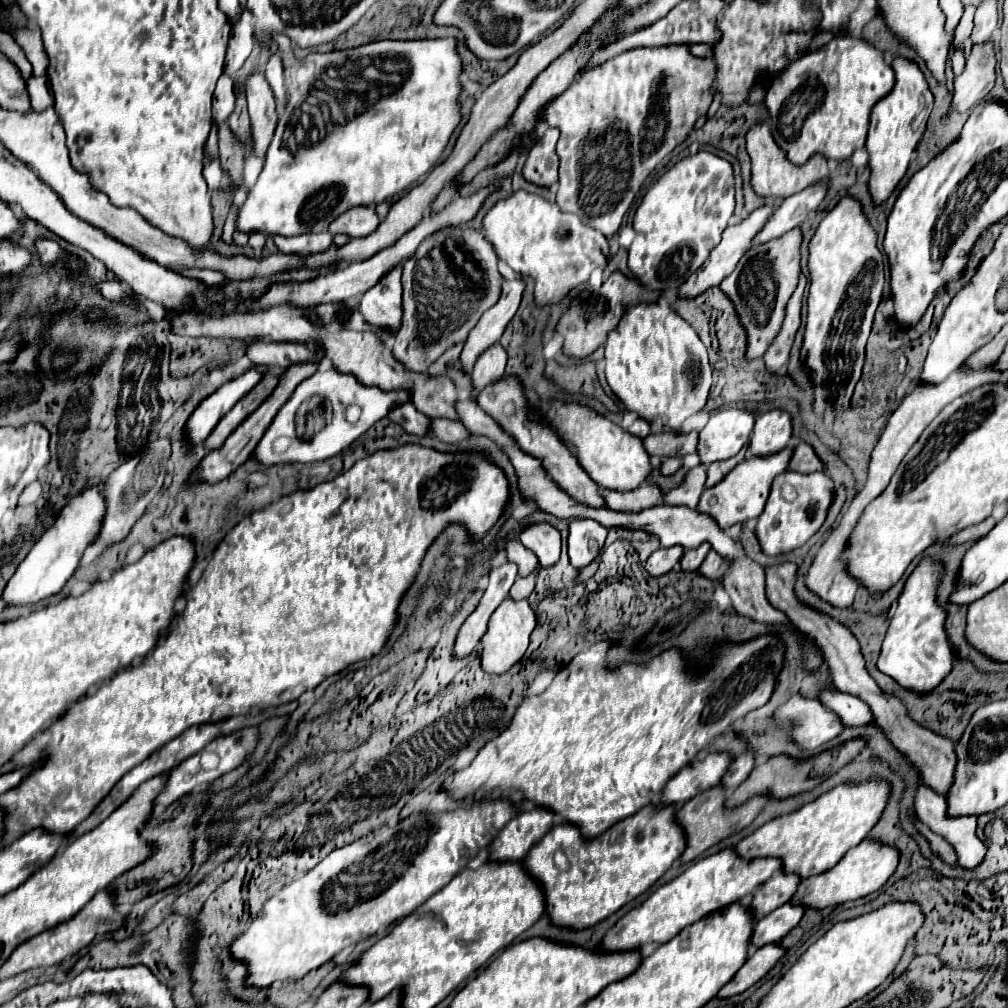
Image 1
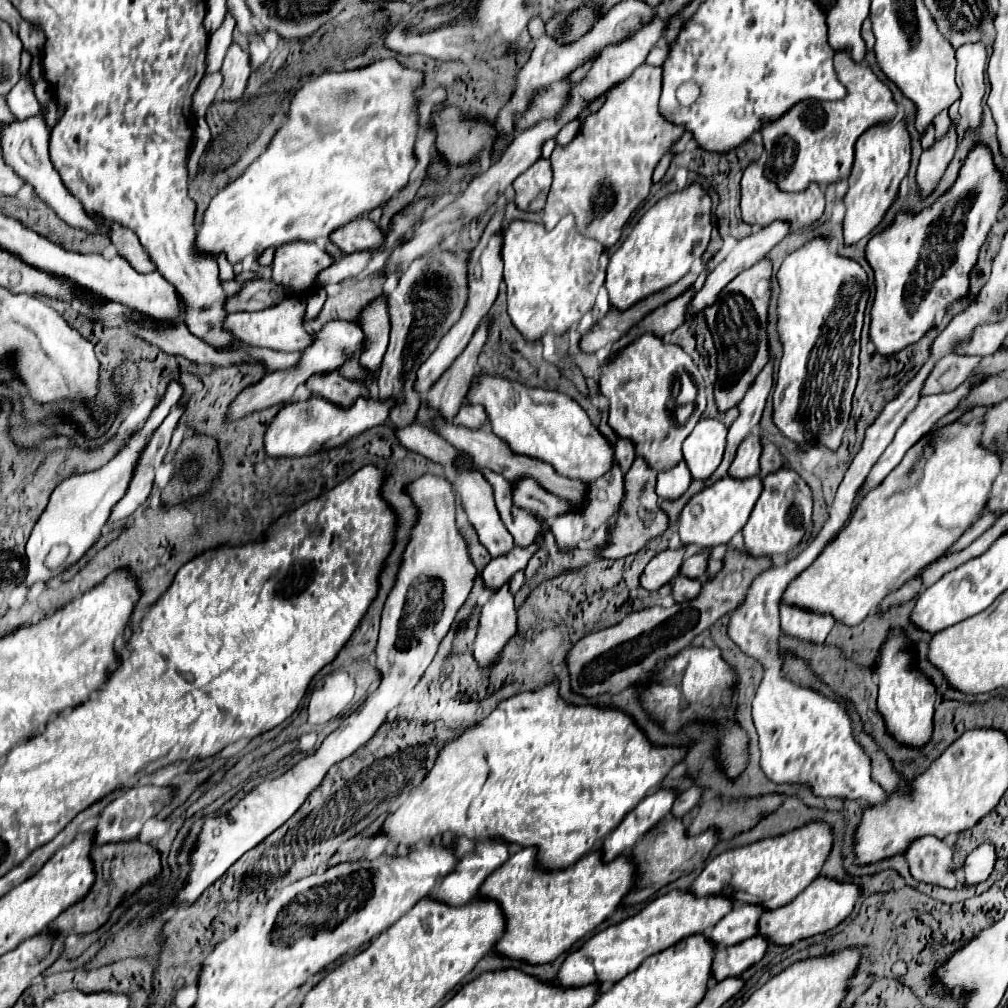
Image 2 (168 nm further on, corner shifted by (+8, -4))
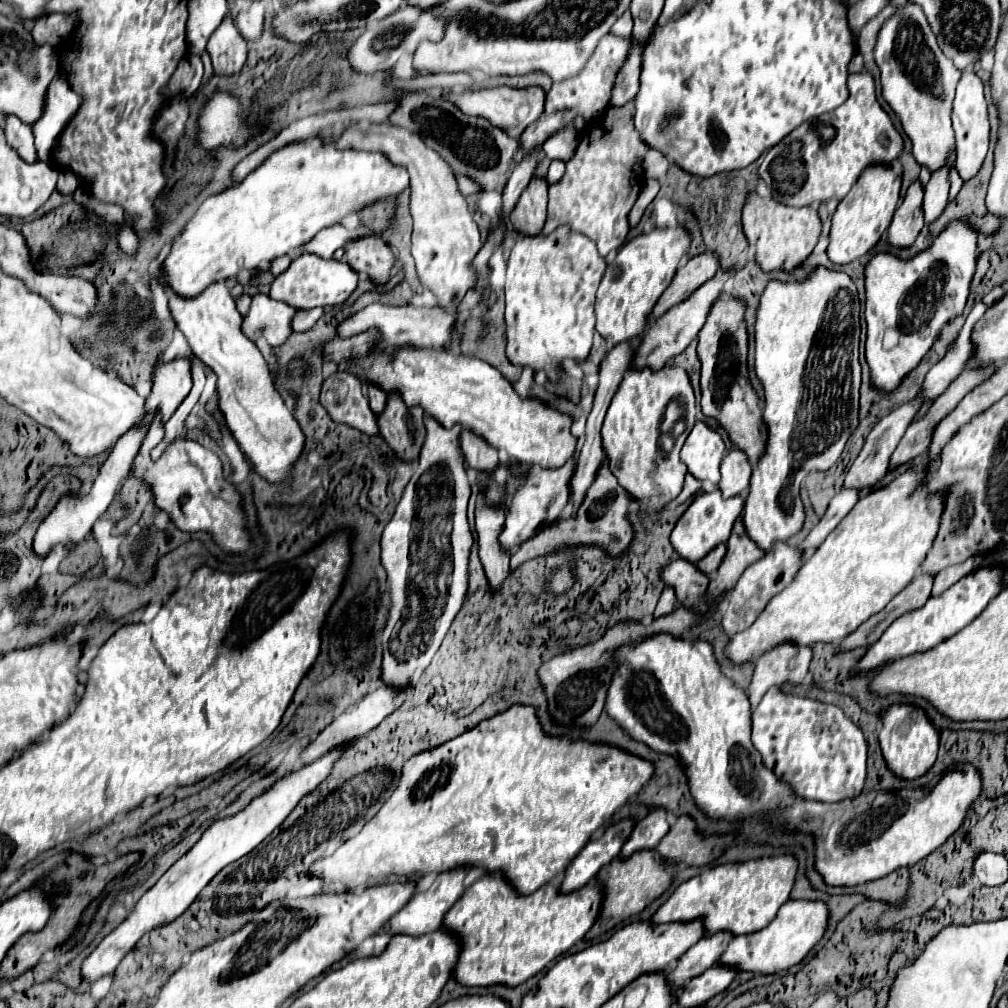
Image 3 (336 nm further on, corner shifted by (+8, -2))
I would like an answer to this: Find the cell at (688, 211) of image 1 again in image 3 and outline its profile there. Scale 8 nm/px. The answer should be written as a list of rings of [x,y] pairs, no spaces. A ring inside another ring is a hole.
[[[684,224],[672,228],[652,228],[628,240],[614,260],[606,266],[604,278],[598,288],[596,302],[596,330],[602,336],[612,336],[614,344],[634,340],[646,326],[646,316],[654,308],[660,294],[670,286],[680,264],[688,258],[692,234]]]

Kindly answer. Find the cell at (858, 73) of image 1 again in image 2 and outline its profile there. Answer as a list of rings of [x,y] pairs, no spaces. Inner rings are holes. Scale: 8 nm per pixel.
[[[836,52],[834,66],[840,84],[846,88],[846,98],[838,102],[800,102],[776,124],[772,122],[760,130],[768,156],[764,174],[784,192],[802,192],[812,182],[828,186],[848,178],[854,162],[856,140],[868,128],[888,124],[898,114],[892,92],[874,76],[870,68],[850,62],[850,58],[842,52]]]

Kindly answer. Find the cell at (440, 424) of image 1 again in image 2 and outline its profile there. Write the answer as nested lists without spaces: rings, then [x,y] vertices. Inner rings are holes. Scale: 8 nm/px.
[[[456,470],[454,486],[462,498],[462,508],[468,516],[468,522],[476,528],[476,534],[488,552],[492,556],[498,556],[510,550],[510,546],[514,546],[514,540],[506,526],[500,522],[490,484],[486,482],[484,486],[484,482],[486,480],[482,480],[482,474],[478,474],[478,470]]]

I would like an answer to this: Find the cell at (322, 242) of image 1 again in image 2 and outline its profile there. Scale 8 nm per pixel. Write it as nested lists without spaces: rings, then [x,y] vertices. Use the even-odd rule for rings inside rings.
[[[292,242],[280,246],[274,256],[272,278],[292,290],[294,296],[308,298],[318,288],[318,274],[336,260],[314,242]]]

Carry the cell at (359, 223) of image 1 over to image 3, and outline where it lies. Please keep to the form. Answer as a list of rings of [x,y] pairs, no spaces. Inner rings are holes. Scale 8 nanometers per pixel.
[[[368,234],[356,240],[350,240],[346,246],[346,262],[352,270],[358,270],[370,278],[374,278],[378,284],[388,282],[390,270],[394,264],[394,254],[390,252],[388,244],[378,234]]]

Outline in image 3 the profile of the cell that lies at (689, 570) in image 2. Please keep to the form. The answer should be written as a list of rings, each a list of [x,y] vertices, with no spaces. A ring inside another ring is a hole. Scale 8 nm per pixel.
[[[720,544],[720,546],[714,548],[712,552],[708,552],[702,560],[698,560],[696,566],[700,568],[700,572],[704,572],[706,576],[710,576],[710,574],[720,566],[720,562],[722,562],[722,558],[724,558],[724,552],[726,552],[726,546]]]

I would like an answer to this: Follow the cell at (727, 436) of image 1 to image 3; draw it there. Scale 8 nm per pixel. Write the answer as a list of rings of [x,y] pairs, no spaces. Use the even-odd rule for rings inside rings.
[[[696,422],[682,446],[680,456],[694,478],[718,484],[718,468],[724,456],[724,440],[714,428],[710,428],[704,422]]]

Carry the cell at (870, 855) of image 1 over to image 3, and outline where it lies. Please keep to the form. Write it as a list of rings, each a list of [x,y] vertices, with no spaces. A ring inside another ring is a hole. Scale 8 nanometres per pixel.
[[[788,900],[780,910],[778,916],[762,930],[736,936],[726,952],[722,954],[722,964],[732,964],[738,970],[752,970],[758,974],[772,974],[788,970],[790,966],[798,964],[826,934],[830,920],[830,908],[822,900]]]

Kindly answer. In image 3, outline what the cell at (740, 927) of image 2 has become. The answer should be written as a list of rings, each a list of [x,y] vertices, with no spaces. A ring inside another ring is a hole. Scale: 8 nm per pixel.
[[[722,930],[722,932],[714,932],[698,940],[698,944],[694,944],[670,970],[670,982],[682,988],[690,978],[708,970],[722,956],[722,952],[726,950],[732,938],[734,938],[732,932]]]

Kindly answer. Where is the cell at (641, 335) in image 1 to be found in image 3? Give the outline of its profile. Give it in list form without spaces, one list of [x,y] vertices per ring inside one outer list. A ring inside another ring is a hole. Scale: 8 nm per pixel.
[[[666,364],[658,372],[652,368],[630,368],[614,400],[608,408],[604,426],[602,426],[602,444],[606,448],[610,470],[616,474],[618,482],[634,496],[634,498],[650,498],[660,496],[660,508],[664,508],[672,498],[676,498],[684,484],[686,464],[680,460],[680,448],[690,428],[696,422],[696,398],[690,384],[690,376],[682,366]],[[672,400],[680,400],[686,404],[684,420],[686,430],[682,432],[682,442],[674,442],[670,452],[666,452],[660,444],[660,424],[666,412],[666,406]]]

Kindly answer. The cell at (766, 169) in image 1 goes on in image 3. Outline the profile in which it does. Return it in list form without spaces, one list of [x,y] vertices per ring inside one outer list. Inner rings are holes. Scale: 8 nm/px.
[[[748,192],[742,210],[742,224],[748,242],[756,246],[756,262],[766,272],[778,268],[792,270],[802,260],[806,260],[808,254],[814,250],[822,230],[822,222],[814,206],[790,208],[786,204],[778,204],[774,198],[762,198],[758,192]]]

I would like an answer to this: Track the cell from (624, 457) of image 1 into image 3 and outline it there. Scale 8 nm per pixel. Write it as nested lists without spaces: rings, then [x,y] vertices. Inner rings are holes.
[[[376,330],[350,340],[332,340],[324,348],[324,362],[358,364],[364,380],[376,382],[384,392],[398,390],[408,406],[420,404],[424,414],[434,416],[444,428],[460,422],[520,464],[560,468],[566,460],[576,458],[578,438],[570,430],[574,422],[572,416],[550,408],[540,398],[520,398],[516,388],[494,366],[440,348],[398,348],[394,352],[374,354],[372,346],[376,340]]]

